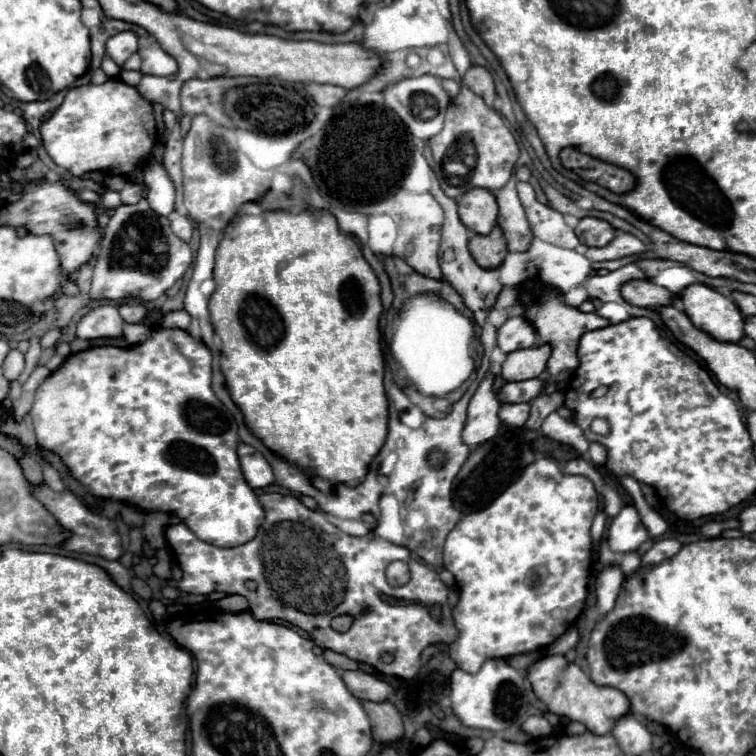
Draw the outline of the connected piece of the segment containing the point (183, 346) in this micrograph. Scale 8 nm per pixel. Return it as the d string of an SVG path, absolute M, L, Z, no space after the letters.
M156 330L146 342L134 346L134 348L114 348L114 346L102 346L102 348L90 348L78 354L72 354L56 372L52 372L42 386L36 390L36 398L30 410L32 424L36 430L36 440L38 446L44 450L50 450L58 454L64 464L70 468L72 476L80 480L90 494L100 496L100 498L112 498L112 500L124 500L132 506L138 506L142 510L160 510L160 512L170 512L176 514L200 540L222 546L222 548L232 548L240 546L244 542L250 542L256 536L256 530L264 522L264 508L260 506L256 492L248 486L244 480L236 446L238 446L238 426L232 422L232 414L228 414L226 406L214 396L212 392L212 356L210 350L194 340L188 332L184 330Z

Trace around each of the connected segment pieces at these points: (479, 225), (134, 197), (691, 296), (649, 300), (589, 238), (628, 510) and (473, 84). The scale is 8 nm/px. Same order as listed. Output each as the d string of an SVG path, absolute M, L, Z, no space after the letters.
M474 188L460 198L458 214L468 230L476 234L488 234L496 226L496 198L488 190Z
M128 182L128 184L122 188L120 196L122 196L122 204L136 204L136 202L144 196L144 188L142 188L140 184Z
M692 284L680 292L680 300L692 324L710 338L738 344L746 336L740 310L718 290L704 284Z
M632 280L622 286L622 296L626 302L642 308L654 308L658 310L660 306L670 306L676 298L674 292L652 284L650 280Z
M582 218L576 226L576 236L586 246L606 246L616 234L614 228L598 218Z
M624 506L608 528L608 546L612 552L634 552L642 542L648 540L648 532L640 522L634 506Z
M472 66L472 68L466 72L462 84L468 86L476 96L484 98L484 102L486 102L488 106L492 106L492 102L494 102L494 98L496 98L496 92L494 92L492 76L490 76L490 72L488 72L486 68L482 68L482 66Z

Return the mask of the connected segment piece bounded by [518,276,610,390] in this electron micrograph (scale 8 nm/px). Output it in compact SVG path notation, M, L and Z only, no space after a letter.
M530 276L522 282L522 288L520 288L520 294L518 294L518 302L526 308L522 312L522 316L526 318L526 322L532 322L532 328L536 330L536 334L540 336L540 344L550 344L552 346L552 356L548 360L548 374L552 374L558 390L562 390L560 386L566 384L574 370L578 368L578 356L576 356L576 348L578 348L578 340L584 332L590 332L590 330L598 330L598 328L604 328L608 326L610 322L598 314L586 314L586 312L580 312L578 308L574 306L568 306L566 302L562 302L562 292L552 286L552 284L546 284L542 282L540 278L536 276Z

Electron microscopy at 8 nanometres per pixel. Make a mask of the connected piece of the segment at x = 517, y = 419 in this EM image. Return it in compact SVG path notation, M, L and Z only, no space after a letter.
M502 404L500 420L508 428L520 428L526 424L530 414L530 404Z

